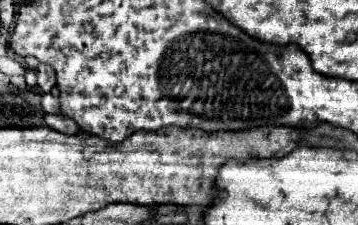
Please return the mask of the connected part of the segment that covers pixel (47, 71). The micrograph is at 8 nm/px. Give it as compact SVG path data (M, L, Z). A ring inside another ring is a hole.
M40 63L37 67L37 85L44 93L49 93L56 84L54 70L45 63Z

